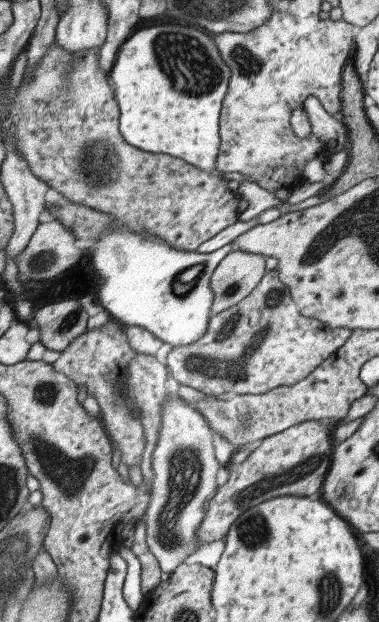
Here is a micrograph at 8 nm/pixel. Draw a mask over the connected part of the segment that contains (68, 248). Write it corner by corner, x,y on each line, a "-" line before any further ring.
55,219
48,223
39,224
32,239
28,242
28,246
17,256
16,264
20,276
26,280
34,280
34,282
48,280
48,278
52,280
52,278
59,278
69,268
76,266
83,255
85,253
76,247
74,234
64,228
58,219

